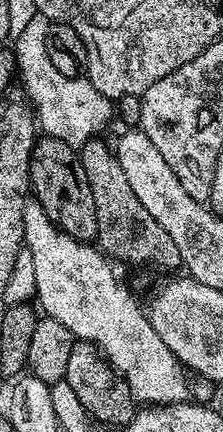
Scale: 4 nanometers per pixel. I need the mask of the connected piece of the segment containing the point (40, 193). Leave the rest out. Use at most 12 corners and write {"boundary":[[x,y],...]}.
{"boundary":[[42,137],[30,190],[68,237],[98,238],[96,201],[82,156]]}

